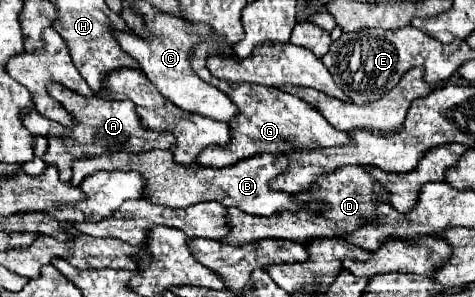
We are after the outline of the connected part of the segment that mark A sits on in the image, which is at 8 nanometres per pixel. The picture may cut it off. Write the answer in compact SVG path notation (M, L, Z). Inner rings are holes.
M49 84L49 94L61 102L61 106L75 116L75 126L71 128L69 138L49 138L49 150L45 152L45 164L53 164L59 168L59 180L71 184L71 166L77 158L93 158L113 152L149 152L153 148L173 150L177 138L171 132L145 130L141 126L141 118L137 118L137 110L133 102L117 102L105 98L85 98L61 84Z

